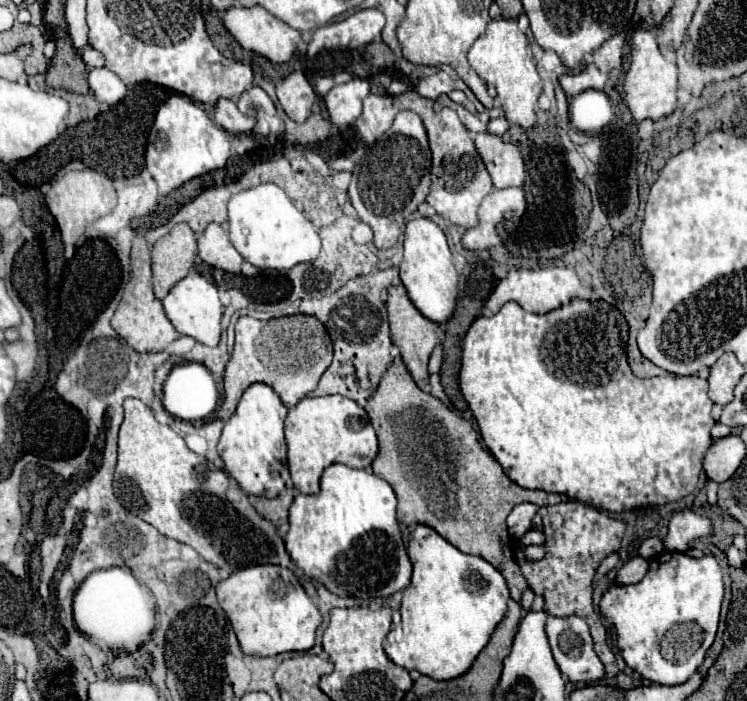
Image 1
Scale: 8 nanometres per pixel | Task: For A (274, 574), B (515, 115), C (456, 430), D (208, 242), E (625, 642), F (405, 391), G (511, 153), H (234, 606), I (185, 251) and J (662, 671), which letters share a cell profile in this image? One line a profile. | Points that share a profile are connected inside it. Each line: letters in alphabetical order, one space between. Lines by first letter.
A H
B
C F
D
E J
G
I

